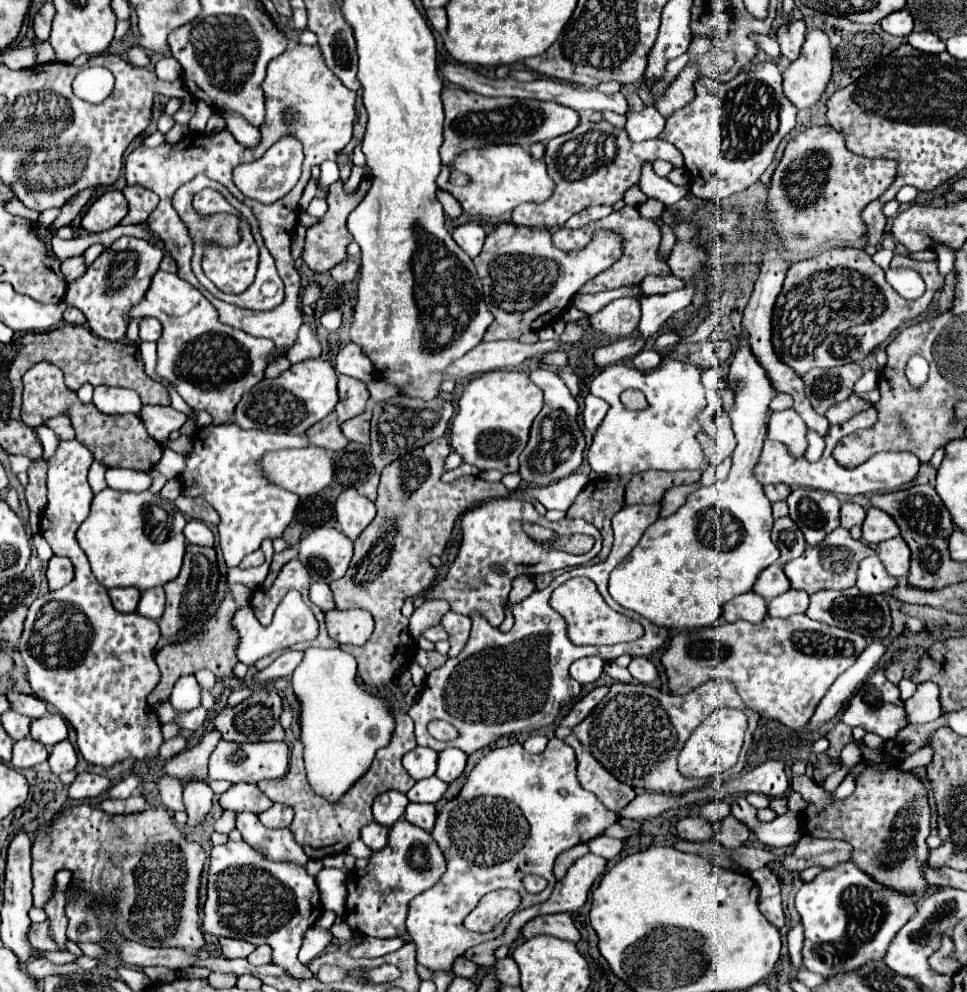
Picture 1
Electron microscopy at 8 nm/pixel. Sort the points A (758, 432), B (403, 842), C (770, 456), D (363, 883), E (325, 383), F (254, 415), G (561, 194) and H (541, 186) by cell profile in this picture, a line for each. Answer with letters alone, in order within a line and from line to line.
A
B D
C
E F
G
H

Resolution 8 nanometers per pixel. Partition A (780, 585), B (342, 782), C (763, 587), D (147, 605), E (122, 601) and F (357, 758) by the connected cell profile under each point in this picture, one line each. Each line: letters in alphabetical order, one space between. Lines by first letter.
A C
B F
D
E

